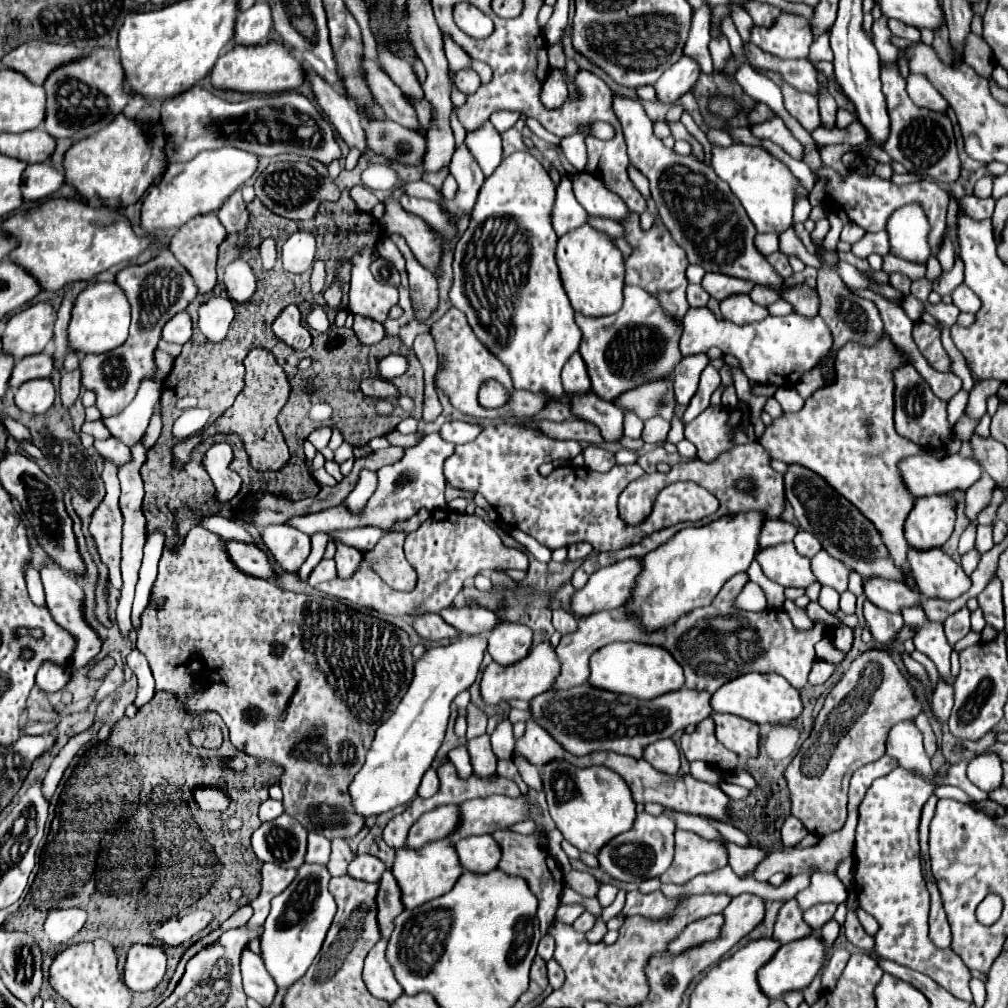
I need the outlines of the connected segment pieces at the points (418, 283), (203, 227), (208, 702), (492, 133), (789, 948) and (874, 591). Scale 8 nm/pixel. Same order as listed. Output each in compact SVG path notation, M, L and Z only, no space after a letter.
M394 233L394 235L390 235L390 239L394 241L394 245L400 249L400 253L406 259L406 271L408 271L408 279L410 279L412 301L414 301L414 307L418 311L418 317L428 319L438 305L436 277L426 267L416 263L416 257L414 257L414 253L410 253L410 247L406 245L402 235Z
M206 213L184 223L172 237L170 251L174 251L178 261L182 261L186 269L190 269L196 285L200 287L200 293L212 291L212 287L216 285L216 257L218 257L218 245L222 243L224 235L226 235L224 225L218 221L218 217L214 213Z
M192 527L182 543L162 549L160 571L158 571L156 583L152 587L150 601L148 601L144 613L140 615L140 627L136 629L136 649L150 663L152 675L156 679L156 691L172 693L182 703L186 715L190 715L190 717L198 717L206 711L216 711L224 719L224 723L230 731L230 741L238 751L244 751L258 761L270 761L270 763L280 765L284 769L282 779L280 779L280 789L284 793L284 799L282 799L284 813L298 819L306 831L320 833L332 841L338 837L348 839L362 829L364 821L356 813L350 813L348 785L354 779L354 775L360 771L362 761L370 749L370 743L374 739L378 725L394 713L396 705L402 701L402 697L414 677L414 659L412 659L412 651L410 651L412 645L408 641L406 631L402 631L400 627L386 623L374 615L350 609L348 605L344 605L342 601L338 601L334 597L282 591L278 587L272 587L272 583L266 579L246 575L246 573L238 571L234 565L230 565L230 559L226 557L226 553L222 549L220 535L210 533L206 529Z
M484 121L478 129L468 131L464 139L466 147L474 155L482 173L488 177L502 161L502 139L490 121Z
M812 933L806 939L782 945L778 949L778 953L764 967L760 967L758 983L760 983L762 993L768 999L778 999L778 997L782 997L782 993L800 991L806 985L810 985L810 981L814 979L814 975L818 973L820 967L822 967L822 941L818 941L818 935Z
M868 579L864 583L864 595L868 601L872 601L876 607L886 609L890 613L900 613L904 607L922 605L922 597L916 589L910 585L902 585L898 581L886 581L886 579Z

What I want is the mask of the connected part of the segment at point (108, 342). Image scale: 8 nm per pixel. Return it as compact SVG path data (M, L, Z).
M94 283L74 301L72 321L68 325L68 349L78 355L106 353L122 345L130 327L130 303L116 283Z

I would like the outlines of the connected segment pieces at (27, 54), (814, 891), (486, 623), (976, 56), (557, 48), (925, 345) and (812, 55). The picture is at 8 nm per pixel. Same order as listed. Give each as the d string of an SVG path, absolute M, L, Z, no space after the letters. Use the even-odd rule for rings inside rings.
M28 41L20 47L12 49L4 59L2 65L10 67L12 71L22 73L34 85L42 85L44 79L54 71L62 61L70 61L80 57L84 51L72 45L56 45L46 41Z
M830 873L812 875L812 883L808 889L796 895L796 901L802 911L818 905L818 903L844 903L848 897L842 881Z
M470 605L470 609L442 609L440 613L446 623L450 623L458 633L476 635L476 633L490 633L500 621L500 617L484 607Z
M970 33L966 37L966 51L964 51L964 61L968 65L976 63L976 73L982 77L990 77L992 69L994 69L994 57L990 51L990 45L980 37Z
M558 41L556 45L548 45L548 59L550 59L550 67L560 67L560 65L564 65L562 41Z
M914 323L912 337L914 337L914 343L918 345L920 353L926 357L926 361L936 371L950 371L950 357L946 355L942 341L940 341L940 331L934 325Z
M829 33L816 38L809 49L808 60L814 64L816 61L833 61L833 51L830 47Z

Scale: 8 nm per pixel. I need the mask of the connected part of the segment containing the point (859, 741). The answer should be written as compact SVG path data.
M872 649L854 659L844 677L826 695L814 731L784 773L790 787L792 815L820 837L842 829L852 773L862 765L878 761L886 753L890 729L900 721L914 721L920 711L920 701L914 699L908 681L886 651Z

